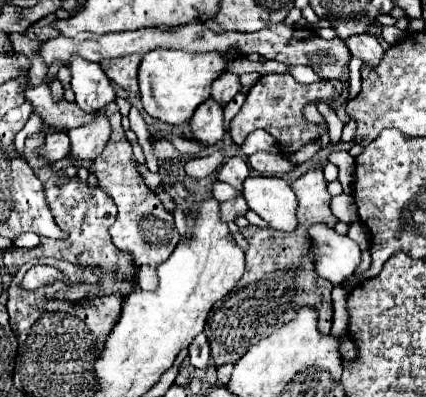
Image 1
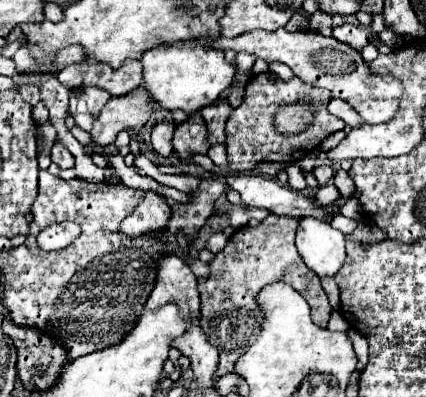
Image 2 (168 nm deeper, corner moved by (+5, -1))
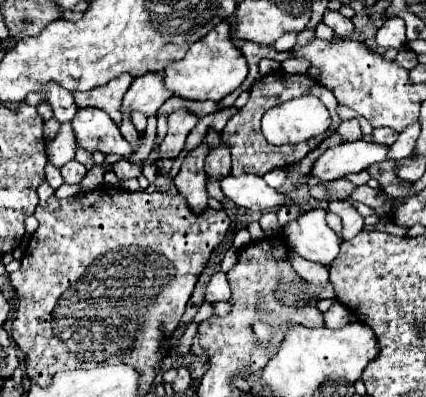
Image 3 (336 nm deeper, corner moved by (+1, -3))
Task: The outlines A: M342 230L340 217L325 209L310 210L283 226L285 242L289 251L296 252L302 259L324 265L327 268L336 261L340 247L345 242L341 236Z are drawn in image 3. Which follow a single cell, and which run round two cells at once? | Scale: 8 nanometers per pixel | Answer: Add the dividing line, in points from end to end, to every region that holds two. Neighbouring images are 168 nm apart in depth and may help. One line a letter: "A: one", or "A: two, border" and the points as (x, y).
A: two, border (327, 212), (325, 215), (326, 223), (337, 236), (340, 245)

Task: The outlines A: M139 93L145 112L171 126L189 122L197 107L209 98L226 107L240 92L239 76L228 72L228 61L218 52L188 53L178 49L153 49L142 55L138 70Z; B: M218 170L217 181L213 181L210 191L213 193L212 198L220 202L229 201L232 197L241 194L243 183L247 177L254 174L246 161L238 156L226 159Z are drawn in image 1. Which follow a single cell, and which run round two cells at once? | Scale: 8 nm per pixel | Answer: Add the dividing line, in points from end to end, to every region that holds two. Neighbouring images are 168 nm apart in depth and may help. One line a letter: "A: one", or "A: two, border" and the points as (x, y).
A: two, border (227, 72), (223, 72), (211, 84), (211, 97)
B: two, border (217, 180), (228, 183), (240, 193)

